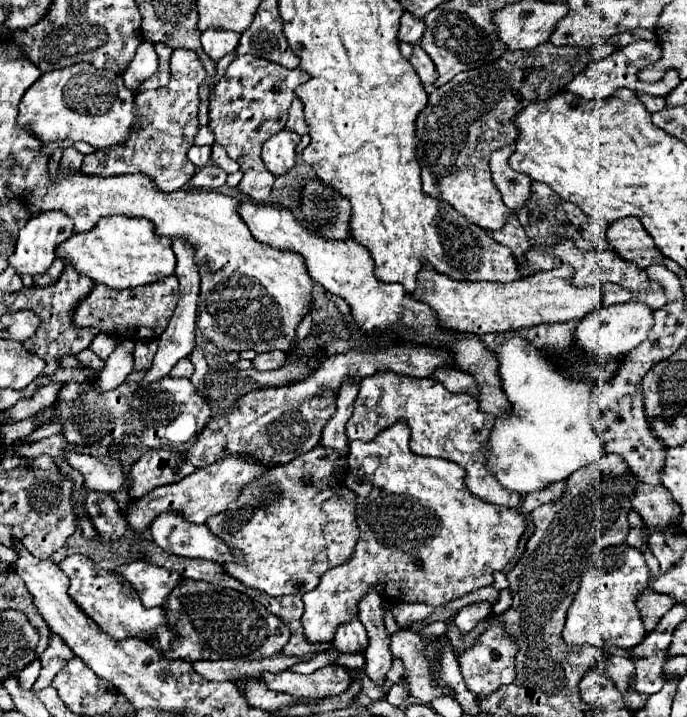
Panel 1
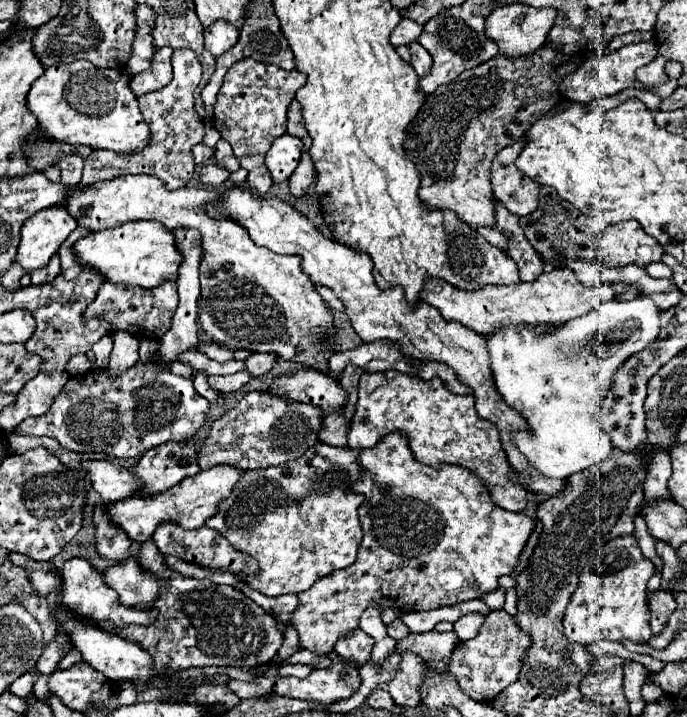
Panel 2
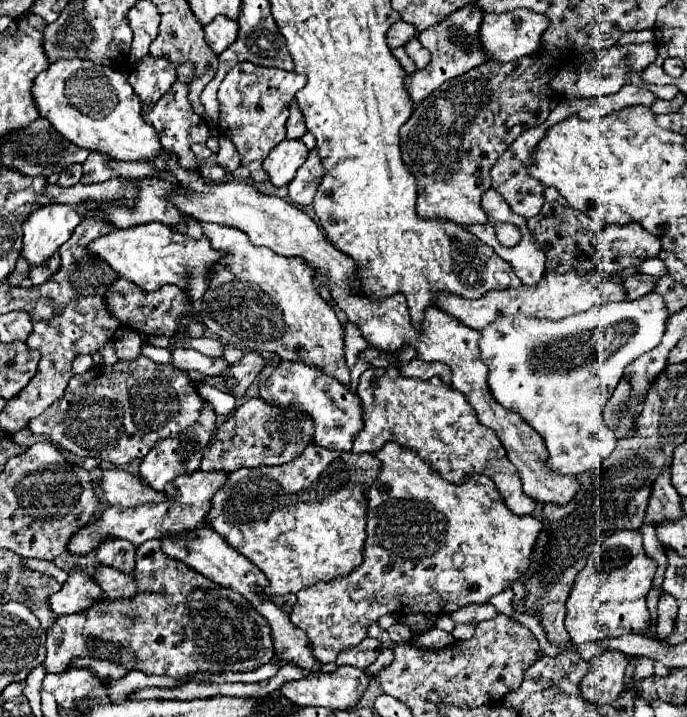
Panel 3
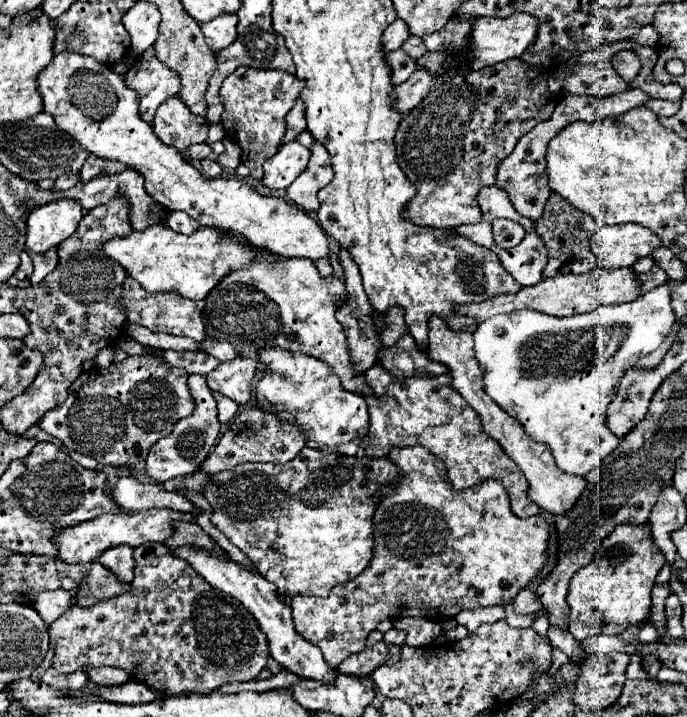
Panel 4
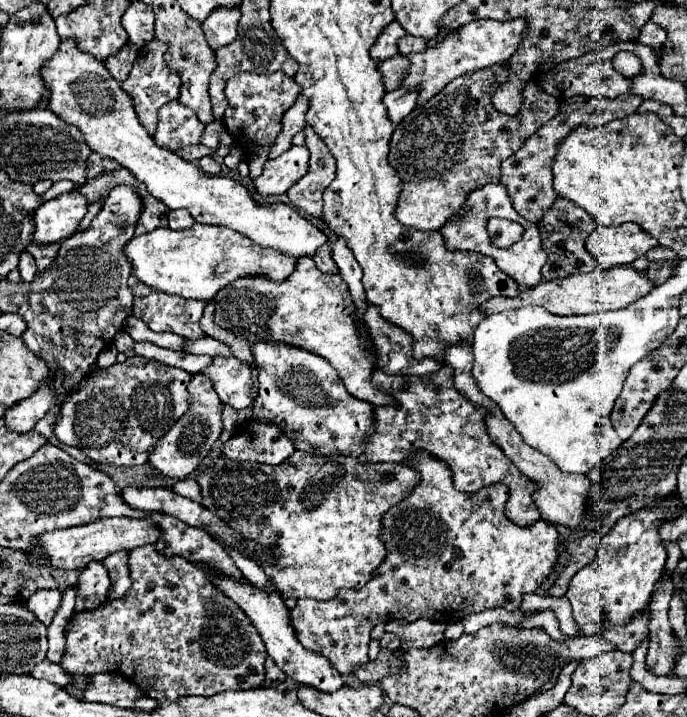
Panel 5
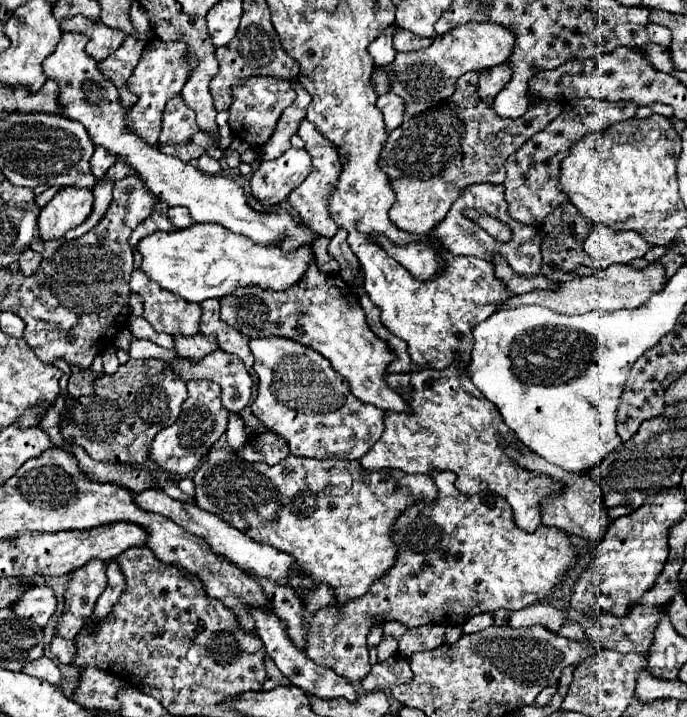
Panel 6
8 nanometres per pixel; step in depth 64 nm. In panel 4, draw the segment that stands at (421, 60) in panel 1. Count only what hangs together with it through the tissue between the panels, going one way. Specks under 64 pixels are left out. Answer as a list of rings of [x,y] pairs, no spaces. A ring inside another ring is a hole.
[[[410,36],[410,38],[404,42],[402,50],[404,50],[404,52],[410,56],[410,58],[414,58],[414,60],[418,60],[418,58],[422,58],[422,56],[426,54],[424,42],[422,42],[420,38],[416,38],[416,36]]]

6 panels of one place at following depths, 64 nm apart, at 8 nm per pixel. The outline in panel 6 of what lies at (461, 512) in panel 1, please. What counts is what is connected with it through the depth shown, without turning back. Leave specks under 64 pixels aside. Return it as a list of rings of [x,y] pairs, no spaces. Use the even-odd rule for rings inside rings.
[[[432,472],[430,478],[438,488],[436,504],[430,502],[414,502],[408,506],[392,526],[392,542],[398,548],[396,560],[392,568],[386,570],[382,578],[378,578],[370,590],[354,600],[348,600],[340,606],[326,606],[316,612],[308,612],[302,606],[304,614],[304,630],[306,630],[306,654],[320,662],[326,668],[332,668],[336,674],[346,680],[360,680],[368,674],[368,644],[366,636],[372,624],[384,624],[384,620],[396,620],[404,626],[422,626],[422,624],[442,624],[452,626],[460,624],[460,620],[468,620],[470,616],[492,612],[498,608],[506,610],[522,610],[530,604],[544,600],[554,584],[560,582],[562,574],[574,564],[574,550],[568,542],[568,536],[558,530],[540,524],[536,532],[520,530],[512,522],[512,510],[508,502],[490,490],[466,496],[454,488],[452,472]]]

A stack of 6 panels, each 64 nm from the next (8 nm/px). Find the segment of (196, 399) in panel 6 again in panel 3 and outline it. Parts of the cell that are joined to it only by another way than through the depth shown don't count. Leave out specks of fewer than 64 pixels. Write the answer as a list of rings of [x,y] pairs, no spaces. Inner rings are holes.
[[[206,402],[200,420],[192,428],[188,428],[188,432],[184,432],[184,436],[172,438],[172,440],[160,440],[160,444],[156,444],[156,448],[152,448],[144,456],[144,460],[140,464],[140,476],[142,476],[142,480],[148,486],[152,486],[152,488],[162,488],[164,490],[164,486],[168,482],[174,482],[174,478],[178,478],[182,474],[192,474],[194,470],[198,470],[202,454],[204,454],[204,448],[212,440],[214,430],[216,430],[216,414],[214,414],[212,404]]]

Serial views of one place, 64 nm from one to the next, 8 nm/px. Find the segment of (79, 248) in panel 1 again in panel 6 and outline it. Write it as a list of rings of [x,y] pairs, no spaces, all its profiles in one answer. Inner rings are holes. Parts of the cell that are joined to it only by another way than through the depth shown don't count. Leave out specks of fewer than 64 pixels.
[[[192,224],[184,230],[154,232],[144,236],[138,246],[142,256],[140,272],[160,288],[182,296],[190,302],[204,302],[208,298],[222,298],[232,294],[238,286],[258,286],[284,290],[296,284],[296,278],[314,262],[312,248],[284,252],[276,244],[254,244],[250,238],[230,232],[220,224]]]

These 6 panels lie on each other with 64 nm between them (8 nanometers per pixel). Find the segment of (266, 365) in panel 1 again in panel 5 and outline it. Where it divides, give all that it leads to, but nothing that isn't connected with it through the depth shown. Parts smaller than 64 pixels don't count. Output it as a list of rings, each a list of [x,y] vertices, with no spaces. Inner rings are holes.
[[[216,356],[212,368],[208,368],[204,374],[212,380],[214,390],[224,404],[230,404],[238,410],[252,404],[252,392],[242,392],[242,386],[252,384],[252,372],[248,364],[242,364],[234,356]]]

